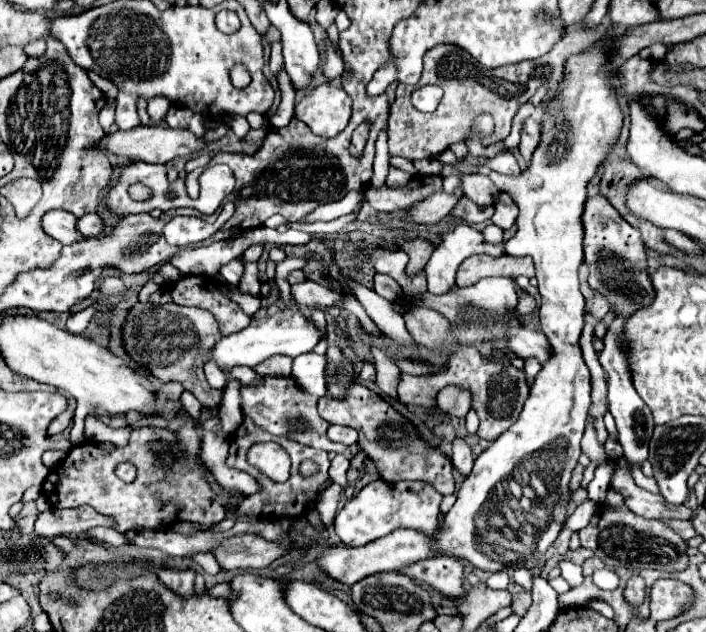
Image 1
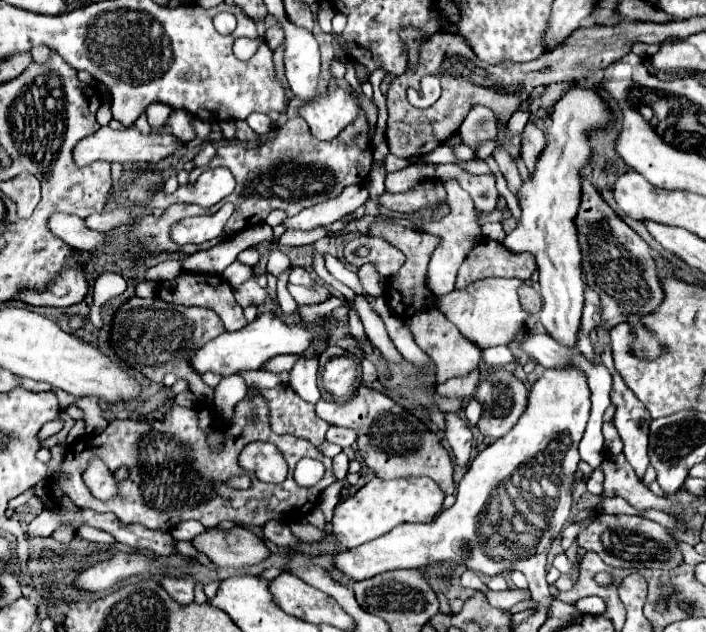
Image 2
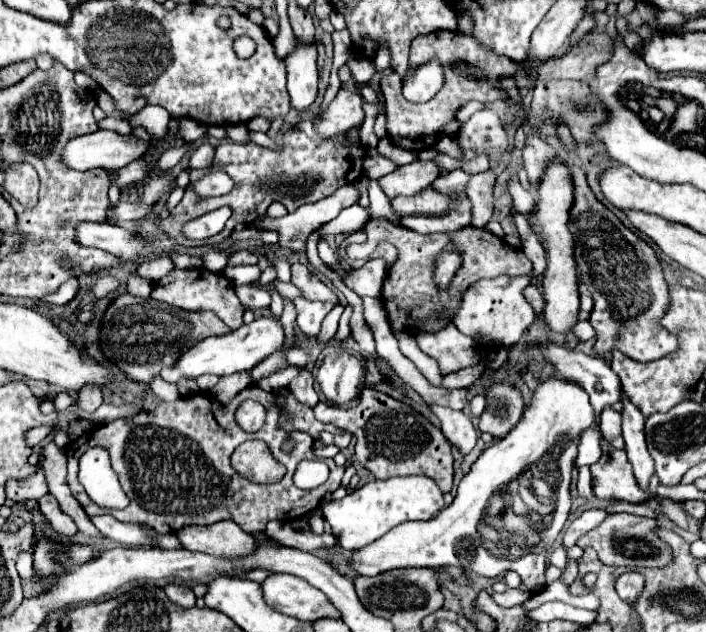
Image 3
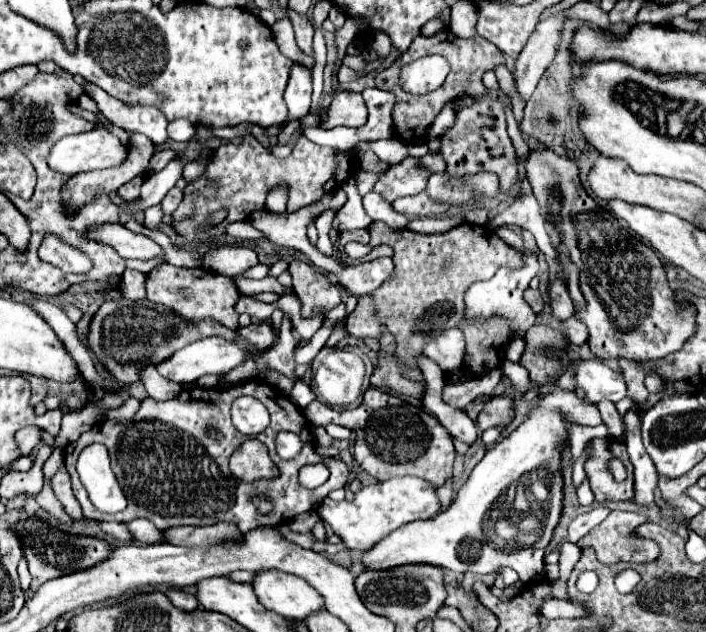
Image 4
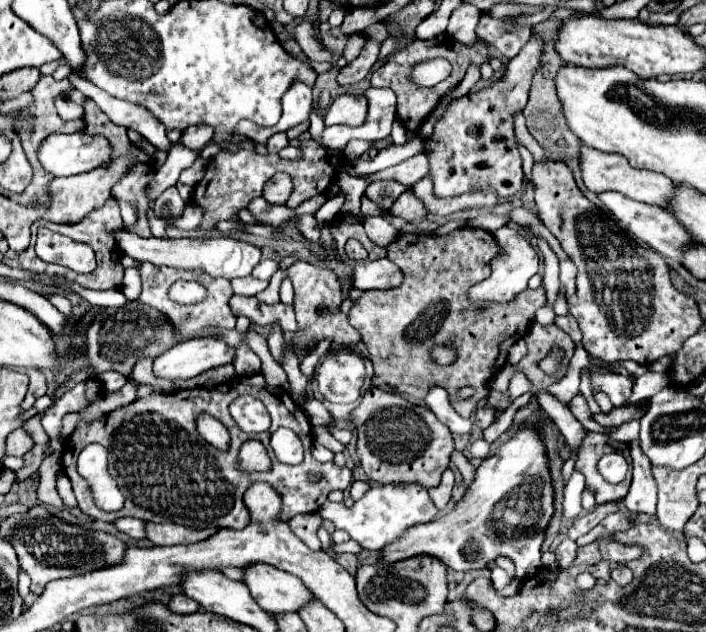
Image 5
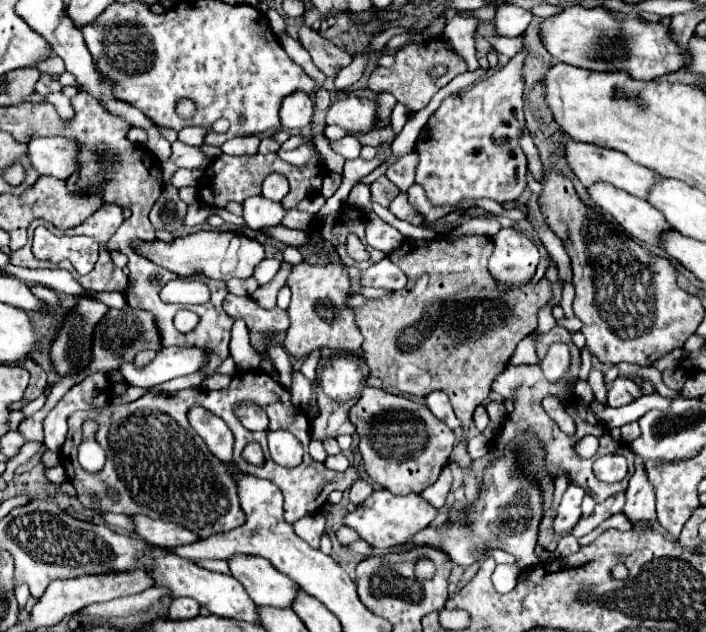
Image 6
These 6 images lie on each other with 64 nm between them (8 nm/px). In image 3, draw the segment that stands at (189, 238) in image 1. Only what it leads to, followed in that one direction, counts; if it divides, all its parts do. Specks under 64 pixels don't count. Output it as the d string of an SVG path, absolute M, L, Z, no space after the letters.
M228 206L218 208L218 210L214 210L214 212L208 212L208 214L196 218L196 220L188 222L188 224L182 228L182 232L184 232L188 238L194 238L194 240L210 238L210 236L218 234L218 232L224 228L226 220L230 218L230 212L232 212L232 210L230 210Z

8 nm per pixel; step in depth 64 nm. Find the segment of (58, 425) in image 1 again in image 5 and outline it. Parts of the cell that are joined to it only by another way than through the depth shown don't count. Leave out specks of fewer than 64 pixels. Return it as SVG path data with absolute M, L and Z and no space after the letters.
M22 428L14 430L14 432L8 436L8 440L6 440L6 452L8 452L10 456L24 456L28 450L32 450L32 446L34 446L32 438L30 438L28 432L22 430Z

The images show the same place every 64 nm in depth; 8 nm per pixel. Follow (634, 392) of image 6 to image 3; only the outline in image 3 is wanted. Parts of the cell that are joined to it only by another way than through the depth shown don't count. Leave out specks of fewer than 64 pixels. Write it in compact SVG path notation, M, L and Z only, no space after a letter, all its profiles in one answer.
M540 340L542 342L542 350L548 362L552 362L556 366L556 370L566 378L566 380L576 380L576 384L580 384L580 388L584 388L590 396L590 404L594 406L596 414L600 414L600 410L606 404L614 404L620 400L622 396L622 384L620 378L616 376L616 372L612 372L610 364L606 364L604 358L598 356L588 356L584 352L576 352L576 350L566 350L566 348L558 348L554 344L550 344L548 340Z

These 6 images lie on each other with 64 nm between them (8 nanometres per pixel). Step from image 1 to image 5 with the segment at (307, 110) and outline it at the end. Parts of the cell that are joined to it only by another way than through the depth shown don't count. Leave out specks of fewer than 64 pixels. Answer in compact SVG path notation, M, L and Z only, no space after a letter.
M340 94L326 110L324 122L326 126L332 126L332 124L362 126L366 122L366 116L368 116L368 100L364 96Z

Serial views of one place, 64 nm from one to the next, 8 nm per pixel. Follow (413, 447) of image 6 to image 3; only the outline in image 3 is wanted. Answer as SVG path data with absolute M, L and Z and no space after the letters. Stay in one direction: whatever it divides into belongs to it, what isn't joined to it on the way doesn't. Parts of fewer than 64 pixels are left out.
M364 388L356 408L342 410L334 408L332 404L318 402L314 406L314 416L324 424L334 424L346 432L352 432L356 436L356 460L376 478L386 480L392 476L422 474L432 478L440 490L452 490L452 444L444 440L440 428L436 428L428 418L424 418L408 404L402 404L374 388Z

